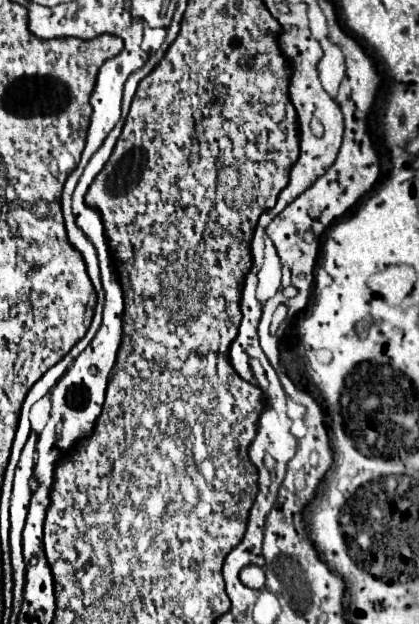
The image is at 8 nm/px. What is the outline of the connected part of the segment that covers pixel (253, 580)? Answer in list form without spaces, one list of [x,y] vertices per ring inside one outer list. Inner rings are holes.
[[[248,565],[240,571],[240,581],[250,589],[262,589],[264,587],[264,571],[256,565]]]

